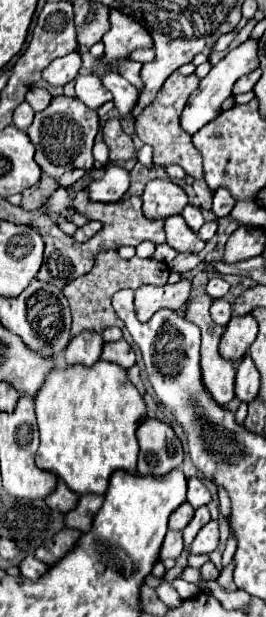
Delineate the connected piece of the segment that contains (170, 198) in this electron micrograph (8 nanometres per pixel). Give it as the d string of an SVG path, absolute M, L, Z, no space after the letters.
M150 180L142 194L148 218L168 218L180 214L188 204L186 192L172 180Z

